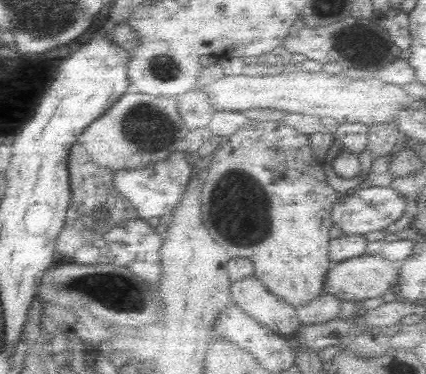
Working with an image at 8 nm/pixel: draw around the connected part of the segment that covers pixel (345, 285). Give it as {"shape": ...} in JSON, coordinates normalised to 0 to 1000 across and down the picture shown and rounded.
{"shape":[[[873,666],[862,679],[817,690],[779,706],[763,727],[756,754],[756,781],[775,786],[798,805],[845,807],[866,816],[925,789],[934,741],[934,706],[913,701],[904,687]]]}

